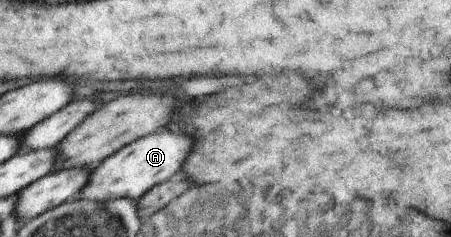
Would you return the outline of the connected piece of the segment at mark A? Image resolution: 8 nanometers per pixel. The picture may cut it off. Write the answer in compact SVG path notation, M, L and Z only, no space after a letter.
M167 129L122 146L114 156L103 161L103 165L93 167L88 182L76 199L108 202L129 198L138 201L153 186L168 182L169 175L173 177L181 169L191 147L193 147L193 139L189 135L181 131L167 131Z

